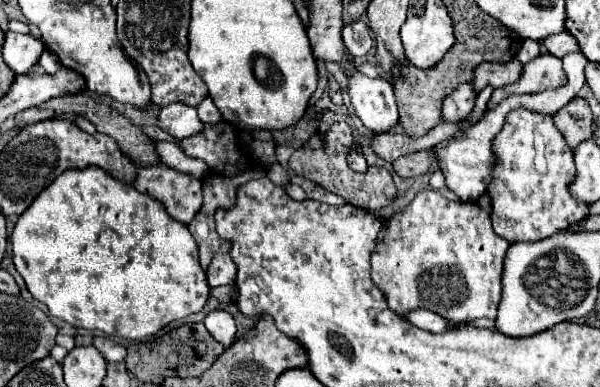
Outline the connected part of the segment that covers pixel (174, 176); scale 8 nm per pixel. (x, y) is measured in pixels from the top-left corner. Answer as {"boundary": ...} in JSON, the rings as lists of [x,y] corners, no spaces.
{"boundary":[[[135,164],[135,168],[135,190],[159,200],[171,218],[185,224],[193,220],[203,204],[199,178],[167,168],[165,164],[155,164],[153,168],[141,168],[141,164]]]}

